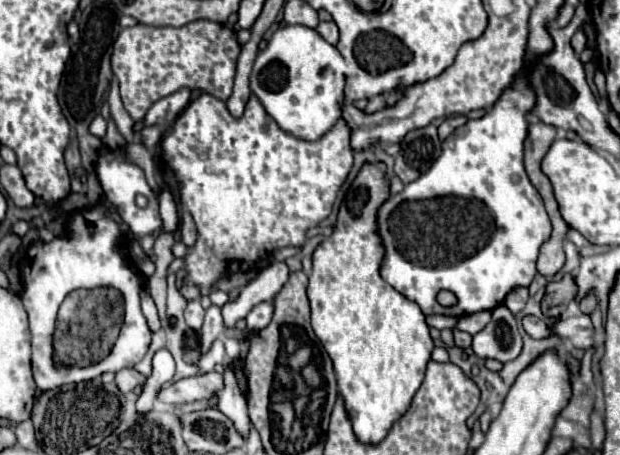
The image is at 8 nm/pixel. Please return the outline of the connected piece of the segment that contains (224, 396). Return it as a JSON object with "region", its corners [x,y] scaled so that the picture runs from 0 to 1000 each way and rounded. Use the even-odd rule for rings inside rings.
{"region":[[[363,804],[363,818],[360,818],[360,857],[353,862],[353,879],[350,879],[350,897],[366,910],[379,941],[385,941],[385,949],[398,963],[402,954],[402,936],[405,936],[405,923],[402,923],[402,910],[398,910],[398,879],[382,844],[382,831],[379,831],[379,818],[369,804]]]}

